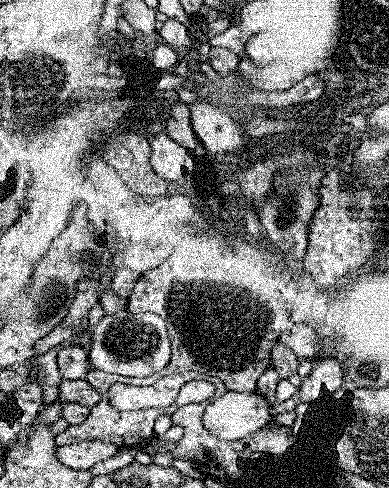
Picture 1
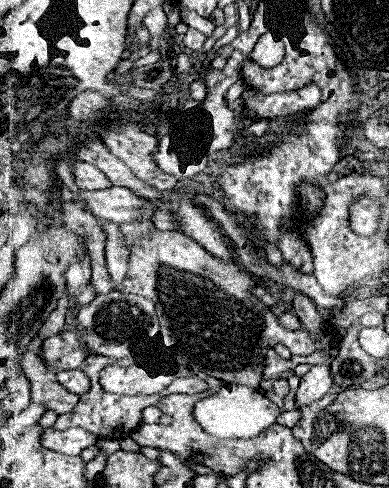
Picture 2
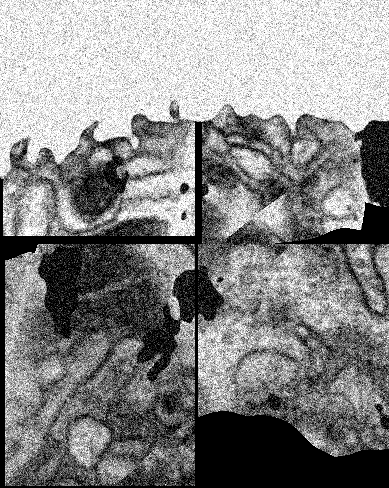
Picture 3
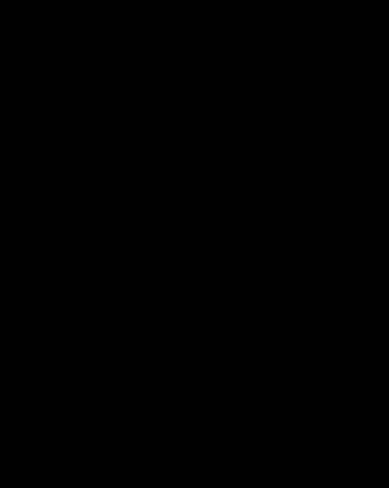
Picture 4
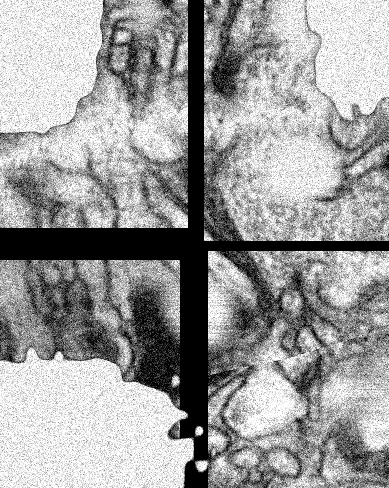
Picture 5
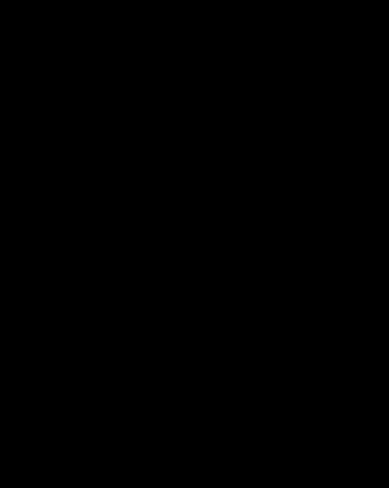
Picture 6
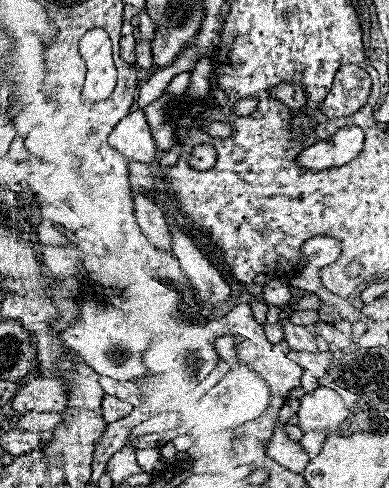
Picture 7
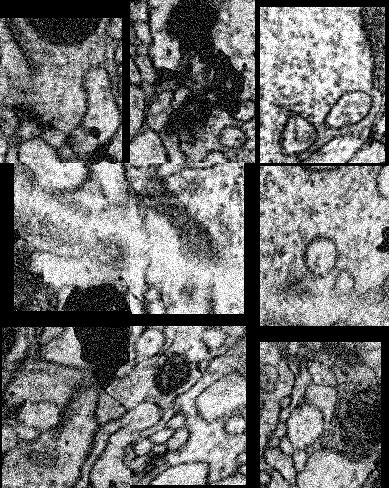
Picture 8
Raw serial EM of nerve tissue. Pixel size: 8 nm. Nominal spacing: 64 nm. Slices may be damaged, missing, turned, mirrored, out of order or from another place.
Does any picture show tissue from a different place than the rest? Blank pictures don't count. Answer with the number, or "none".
none

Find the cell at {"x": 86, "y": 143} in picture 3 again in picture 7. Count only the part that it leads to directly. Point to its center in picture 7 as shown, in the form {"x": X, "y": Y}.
{"x": 127, "y": 391}

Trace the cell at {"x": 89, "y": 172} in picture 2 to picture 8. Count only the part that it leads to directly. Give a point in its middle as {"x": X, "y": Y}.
{"x": 35, "y": 155}

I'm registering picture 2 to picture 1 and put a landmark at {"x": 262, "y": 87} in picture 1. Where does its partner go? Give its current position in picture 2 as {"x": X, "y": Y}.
{"x": 270, "y": 88}

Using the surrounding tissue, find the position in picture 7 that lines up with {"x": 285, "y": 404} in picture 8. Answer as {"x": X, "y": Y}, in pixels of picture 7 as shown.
{"x": 293, "y": 396}

